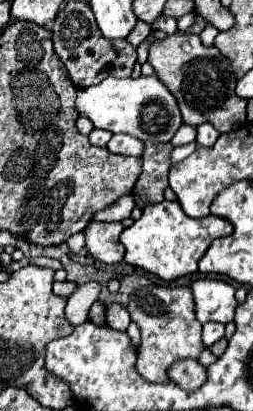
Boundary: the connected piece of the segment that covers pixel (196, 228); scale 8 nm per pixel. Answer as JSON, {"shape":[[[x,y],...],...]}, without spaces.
{"shape":[[[162,201],[156,205],[148,205],[144,209],[142,217],[134,221],[132,227],[124,229],[120,235],[122,245],[126,247],[124,261],[140,267],[164,281],[174,281],[178,277],[190,275],[198,271],[198,261],[202,253],[210,247],[212,239],[226,237],[232,233],[232,223],[220,217],[204,217],[204,219],[192,219],[188,217],[178,201]]]}

